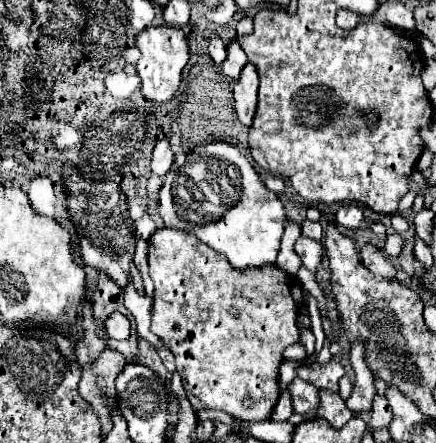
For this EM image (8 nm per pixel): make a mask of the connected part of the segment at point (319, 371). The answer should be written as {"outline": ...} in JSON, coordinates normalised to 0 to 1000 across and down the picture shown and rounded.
{"outline":[[[759,815],[750,824],[722,819],[713,828],[686,828],[681,847],[686,847],[686,856],[722,869],[727,878],[750,878],[750,883],[773,887],[778,883],[778,856],[791,847],[791,837],[787,837],[782,819]]]}

